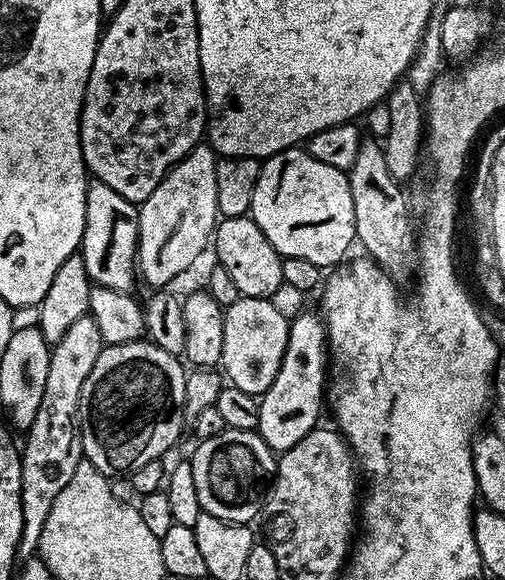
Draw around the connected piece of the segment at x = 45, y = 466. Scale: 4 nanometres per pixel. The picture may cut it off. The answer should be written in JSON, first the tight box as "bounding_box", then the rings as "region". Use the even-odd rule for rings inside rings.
{"bounding_box":[18,316,105,560],"region":[[[90,316],[74,320],[74,325],[62,336],[62,340],[51,347],[50,372],[46,372],[46,392],[42,392],[42,404],[38,406],[38,416],[34,424],[26,431],[25,442],[22,442],[20,463],[22,464],[22,536],[18,551],[21,559],[27,560],[40,549],[42,528],[46,528],[46,520],[50,516],[50,508],[54,508],[54,500],[58,500],[58,492],[70,484],[74,477],[74,468],[85,461],[80,435],[80,397],[82,384],[86,384],[86,376],[90,376],[90,368],[94,368],[94,360],[103,352],[105,343],[98,332],[98,324]]]}

